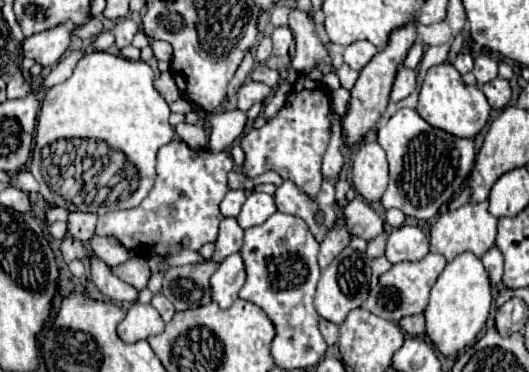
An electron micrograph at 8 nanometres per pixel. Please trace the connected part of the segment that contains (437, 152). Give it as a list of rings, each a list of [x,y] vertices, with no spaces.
[[[400,108],[378,130],[378,144],[384,148],[390,164],[390,184],[380,198],[380,204],[384,208],[398,208],[406,216],[418,220],[434,218],[440,206],[460,192],[476,160],[474,138],[456,138],[438,130],[412,108]]]

